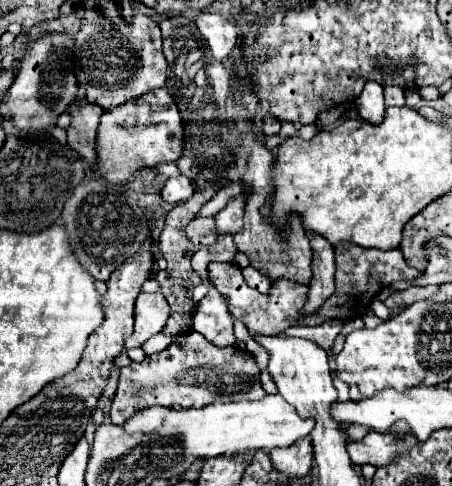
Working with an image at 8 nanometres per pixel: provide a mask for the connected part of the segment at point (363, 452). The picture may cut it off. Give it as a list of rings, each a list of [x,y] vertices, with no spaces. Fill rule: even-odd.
[[[369,431],[361,441],[349,443],[349,455],[351,463],[355,465],[375,465],[385,467],[397,459],[397,455],[409,451],[409,447],[417,445],[417,437],[413,433],[385,433],[377,435],[375,431]]]

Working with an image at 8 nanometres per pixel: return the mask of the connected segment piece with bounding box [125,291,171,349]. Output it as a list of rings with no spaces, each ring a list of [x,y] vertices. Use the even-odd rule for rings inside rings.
[[[141,293],[135,301],[135,331],[125,341],[127,349],[141,347],[151,335],[159,333],[167,319],[171,317],[171,307],[165,297],[157,293]]]

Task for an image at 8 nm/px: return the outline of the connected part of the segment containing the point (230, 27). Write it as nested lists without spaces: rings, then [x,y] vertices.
[[[201,13],[195,19],[199,33],[207,39],[213,57],[219,61],[229,57],[239,45],[239,33],[235,25],[217,13]]]

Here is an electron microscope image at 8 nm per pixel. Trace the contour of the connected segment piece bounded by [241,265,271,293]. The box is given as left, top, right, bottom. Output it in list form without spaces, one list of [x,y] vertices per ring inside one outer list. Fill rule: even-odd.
[[[249,265],[249,267],[243,267],[241,271],[243,271],[243,277],[245,277],[245,281],[247,281],[249,287],[255,287],[255,289],[261,291],[261,293],[269,291],[269,287],[271,287],[269,275],[261,273],[259,269],[255,269],[255,267],[251,267],[251,265]]]

